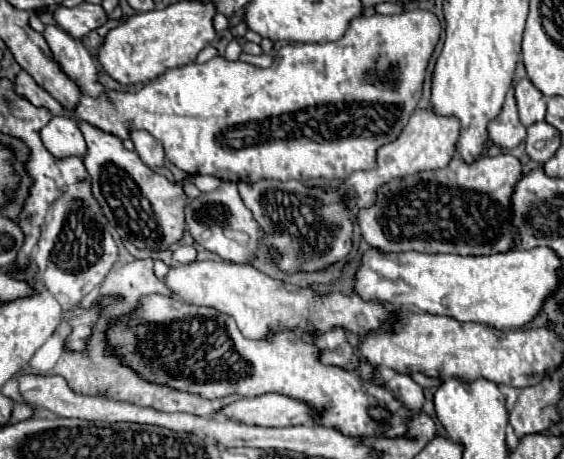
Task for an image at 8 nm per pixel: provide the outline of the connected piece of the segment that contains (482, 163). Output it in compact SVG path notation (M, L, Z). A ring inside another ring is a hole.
M508 153L496 157L480 157L474 163L464 163L454 157L444 169L422 171L408 175L404 179L392 179L382 185L378 199L370 209L358 213L358 225L366 243L384 253L454 253L454 255L474 255L484 257L492 253L508 253L520 245L518 229L512 225L512 193L514 185L522 179L522 163Z

